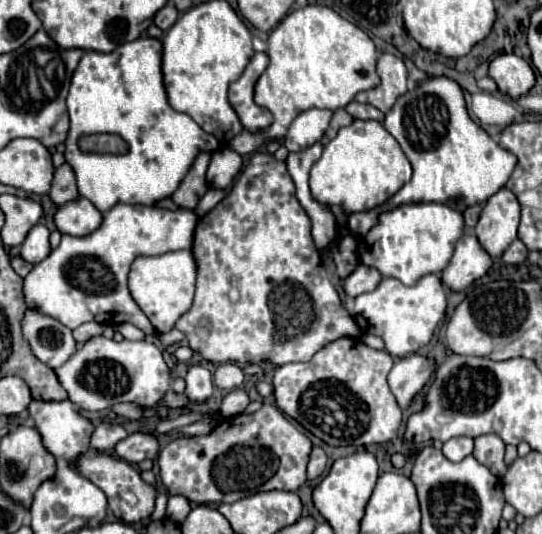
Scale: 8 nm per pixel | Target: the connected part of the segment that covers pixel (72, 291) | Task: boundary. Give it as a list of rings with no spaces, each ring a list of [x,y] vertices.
[[[119,203],[103,215],[103,223],[87,237],[63,235],[61,243],[51,255],[37,263],[23,283],[27,309],[37,309],[69,329],[75,329],[87,321],[97,323],[133,323],[147,337],[155,335],[155,329],[147,315],[137,307],[129,289],[127,273],[135,257],[161,255],[177,249],[189,249],[197,215],[191,209],[159,209],[147,205]]]

